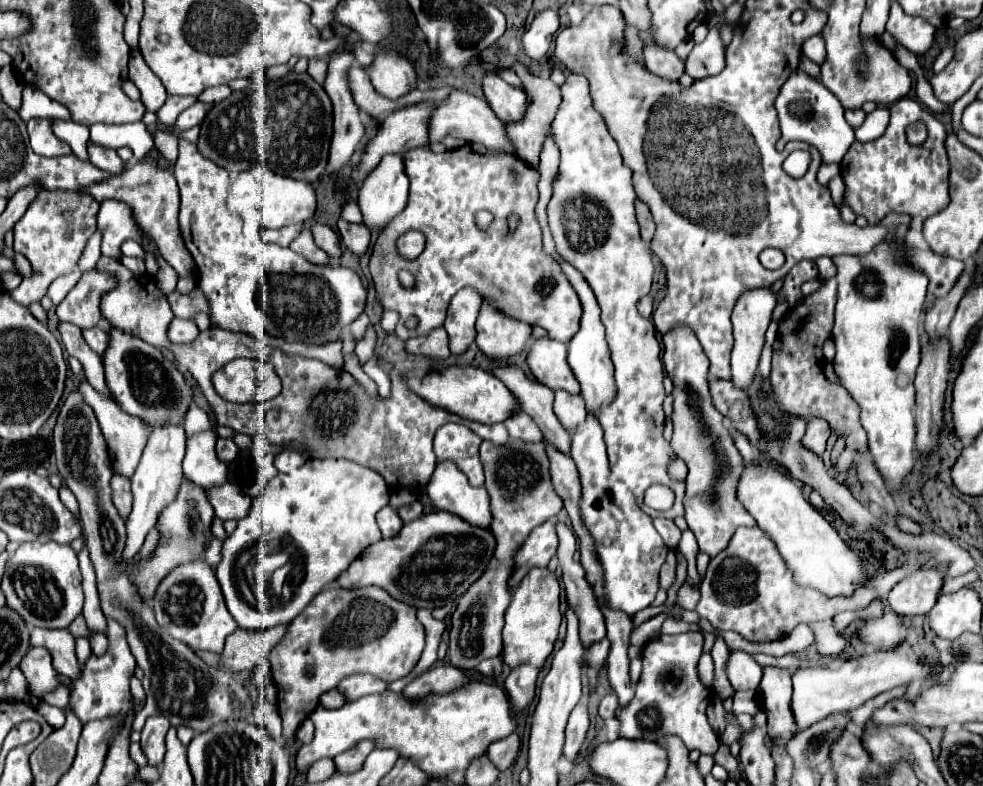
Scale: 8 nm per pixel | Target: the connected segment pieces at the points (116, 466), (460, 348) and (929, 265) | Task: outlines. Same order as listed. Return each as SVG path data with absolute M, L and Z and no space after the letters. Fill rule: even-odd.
M81 379L81 381L79 381L77 391L81 393L83 403L91 405L91 409L95 411L95 417L97 417L97 421L99 421L99 427L101 427L103 437L105 437L107 447L109 447L109 457L111 457L113 473L115 473L115 475L123 475L123 477L129 479L129 477L135 473L135 467L137 467L139 457L141 457L141 453L143 453L143 447L145 447L145 443L147 443L149 427L145 427L145 423L143 423L141 419L135 419L135 417L127 415L115 401L109 401L109 399L105 399L103 395L99 395L99 393L87 383L87 379Z
M463 287L449 303L445 331L449 333L451 351L463 353L475 341L475 319L481 307L481 297L473 287Z
M913 249L907 257L913 265L917 265L921 271L929 275L929 293L935 297L947 295L947 291L955 285L961 271L965 269L963 261L937 255L929 249L927 251Z

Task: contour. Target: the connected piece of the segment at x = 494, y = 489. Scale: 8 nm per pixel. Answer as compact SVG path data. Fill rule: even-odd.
M483 441L481 463L485 469L485 489L491 497L491 513L493 513L493 523L489 529L497 545L493 557L487 561L485 573L467 589L467 593L459 599L451 615L449 661L453 667L465 671L475 669L481 659L497 657L501 653L503 615L511 603L509 579L515 569L515 555L529 537L529 533L537 525L555 517L563 507L563 501L551 487L543 443L513 441L513 445L509 443L503 447L495 447L493 443Z

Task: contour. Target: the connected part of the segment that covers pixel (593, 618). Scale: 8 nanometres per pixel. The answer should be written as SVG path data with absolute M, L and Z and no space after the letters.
M555 523L557 527L557 535L559 535L559 567L563 571L563 583L565 583L565 591L567 591L567 601L571 605L571 609L575 611L577 619L579 619L579 637L581 637L581 645L587 649L591 643L597 643L605 637L605 617L597 605L597 599L593 595L593 589L585 577L585 569L581 563L573 561L573 553L577 549L577 539L571 531L571 527L563 525L563 523Z

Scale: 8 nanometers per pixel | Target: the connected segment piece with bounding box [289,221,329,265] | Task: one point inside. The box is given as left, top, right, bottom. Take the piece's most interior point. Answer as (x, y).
(304, 245)

